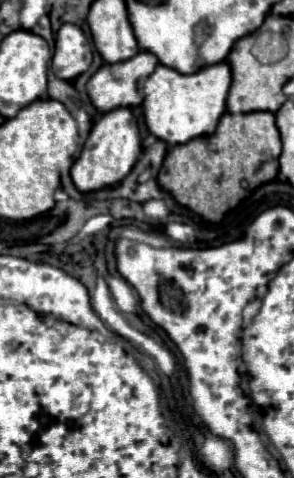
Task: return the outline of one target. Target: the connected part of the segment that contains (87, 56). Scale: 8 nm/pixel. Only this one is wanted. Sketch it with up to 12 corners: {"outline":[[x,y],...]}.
{"outline":[[76,24],[56,34],[52,72],[76,80],[92,46]]}

